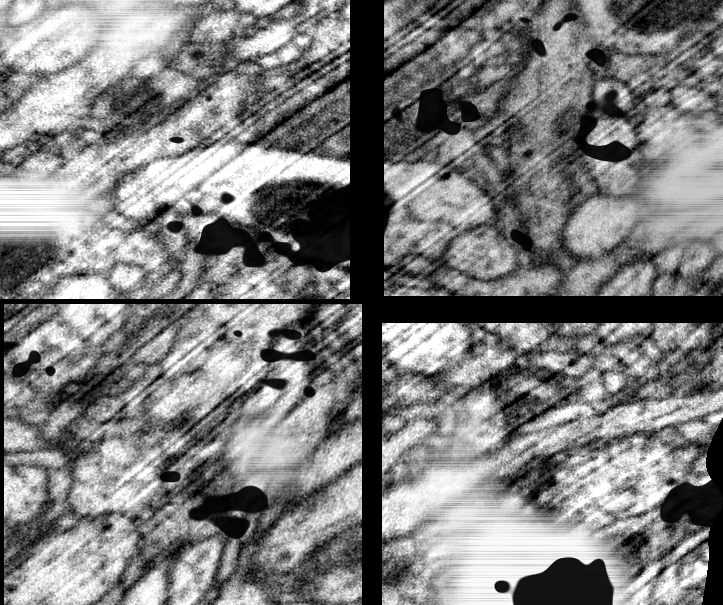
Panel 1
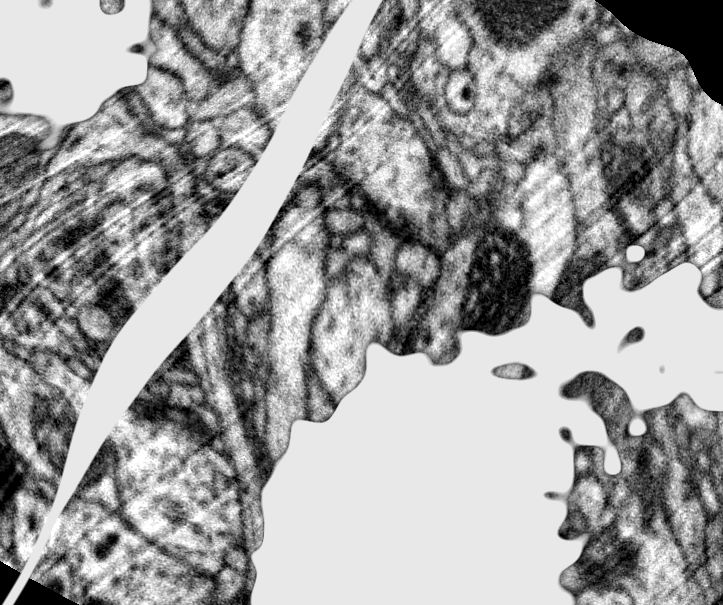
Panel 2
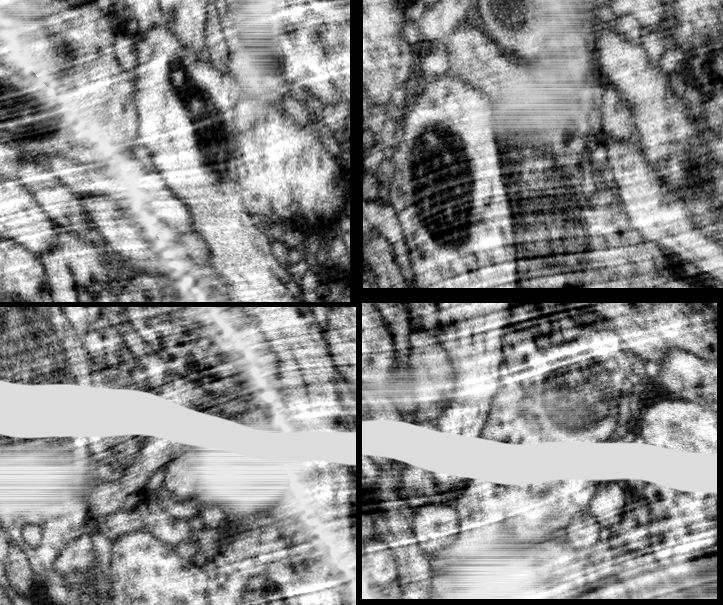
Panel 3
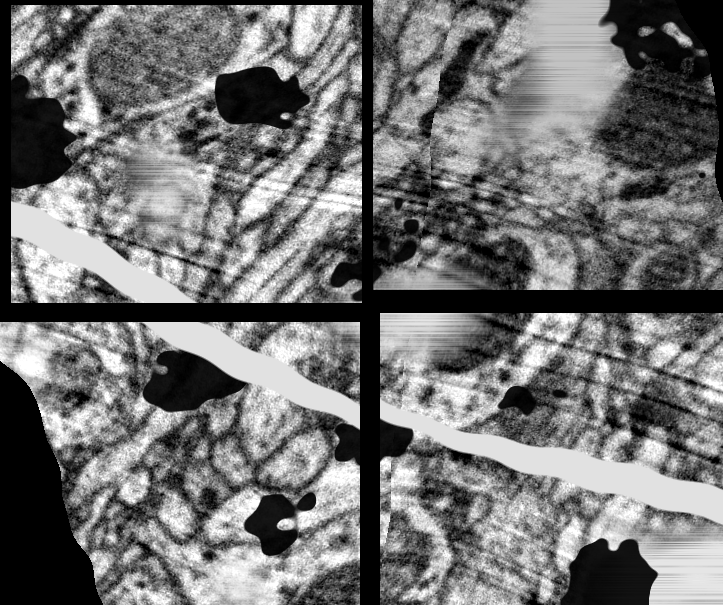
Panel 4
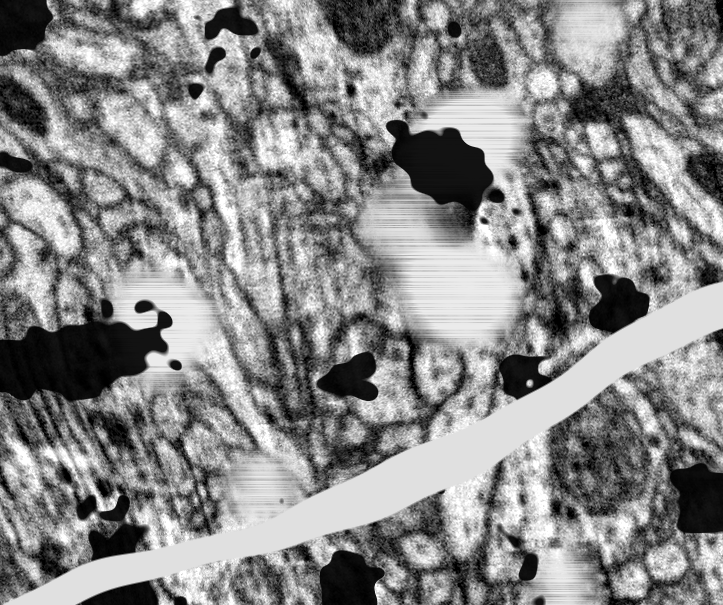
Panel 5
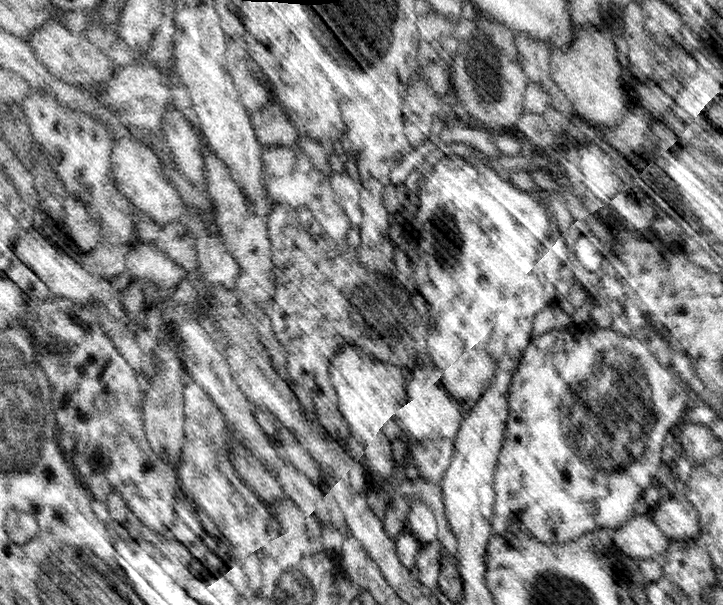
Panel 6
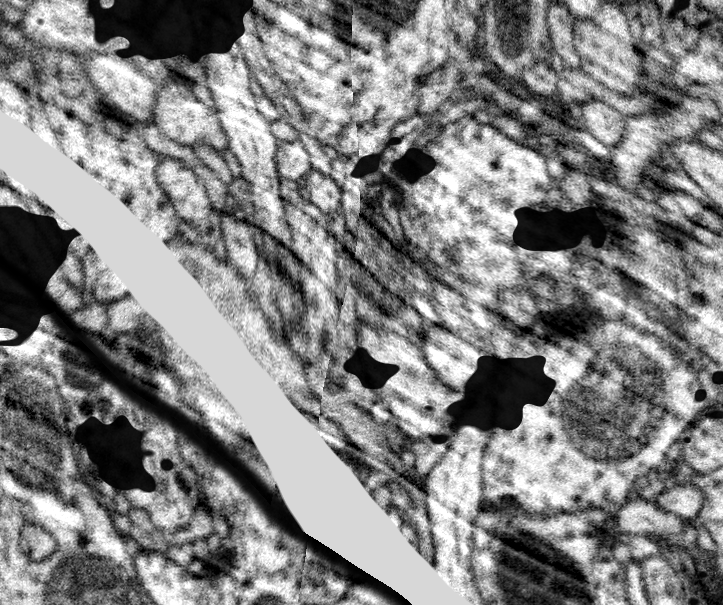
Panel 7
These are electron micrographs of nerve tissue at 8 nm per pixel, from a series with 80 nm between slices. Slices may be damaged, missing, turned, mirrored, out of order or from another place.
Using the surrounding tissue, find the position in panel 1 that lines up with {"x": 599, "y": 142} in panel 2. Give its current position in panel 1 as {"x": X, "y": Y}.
{"x": 121, "y": 139}

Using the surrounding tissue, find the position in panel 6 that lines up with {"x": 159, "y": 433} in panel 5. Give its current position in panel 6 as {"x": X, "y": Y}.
{"x": 151, "y": 462}

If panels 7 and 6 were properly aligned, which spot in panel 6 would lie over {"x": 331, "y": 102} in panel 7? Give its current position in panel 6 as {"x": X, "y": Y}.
{"x": 320, "y": 99}

